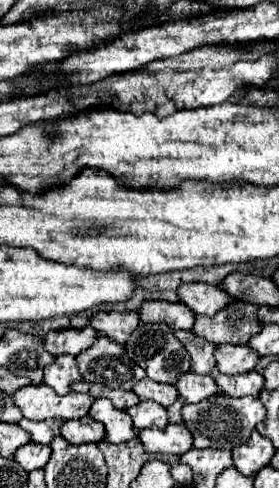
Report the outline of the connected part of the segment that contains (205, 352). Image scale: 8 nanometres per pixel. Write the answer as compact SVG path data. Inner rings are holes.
M177 329L173 333L185 345L185 349L187 349L187 353L191 357L193 371L197 371L199 375L209 375L215 369L215 355L213 355L215 353L215 345L213 343L205 343L205 339L199 339L191 331Z

